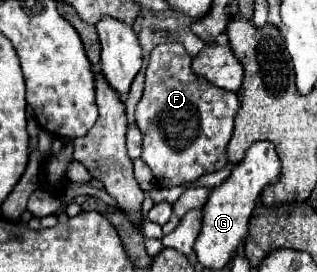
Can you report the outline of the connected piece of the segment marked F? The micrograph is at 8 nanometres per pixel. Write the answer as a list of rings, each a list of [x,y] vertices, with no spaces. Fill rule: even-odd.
[[[161,44],[153,48],[149,66],[145,72],[145,90],[135,108],[135,120],[143,134],[143,154],[141,160],[151,168],[154,181],[161,188],[171,188],[187,182],[195,182],[207,172],[215,172],[227,166],[225,144],[233,132],[233,118],[239,108],[237,94],[223,90],[209,80],[197,76],[191,70],[191,56],[183,44]]]

